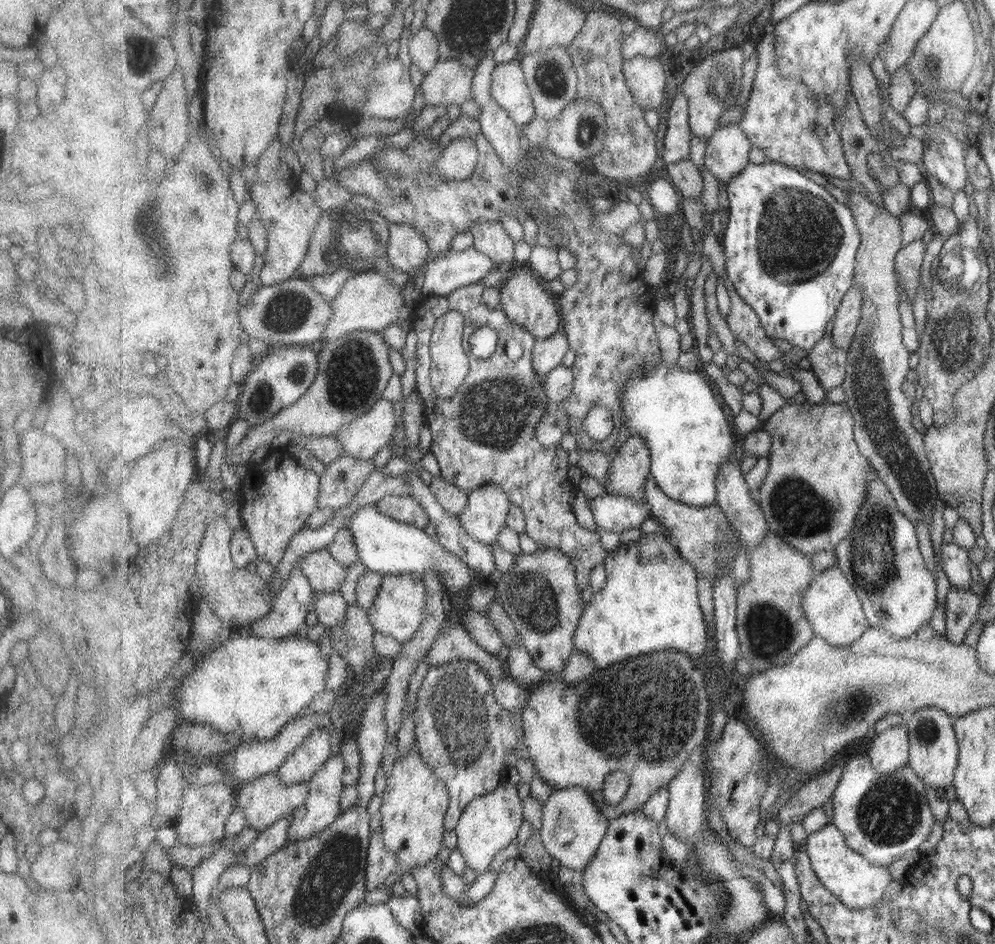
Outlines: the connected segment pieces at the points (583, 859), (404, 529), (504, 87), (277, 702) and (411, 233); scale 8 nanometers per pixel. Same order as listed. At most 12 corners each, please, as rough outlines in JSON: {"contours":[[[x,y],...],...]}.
{"contours":[[[555,788],[539,833],[574,872],[595,858],[610,824],[585,788]],[[376,505],[347,529],[384,575],[439,572],[448,593],[486,582],[436,535]],[[520,60],[497,64],[491,95],[517,125],[538,120]],[[233,635],[181,719],[272,740],[327,690],[319,641]],[[390,223],[388,264],[400,275],[431,257],[427,237],[411,224]]]}

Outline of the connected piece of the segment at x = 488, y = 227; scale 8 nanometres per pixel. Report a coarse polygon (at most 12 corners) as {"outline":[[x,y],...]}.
{"outline":[[501,222],[471,226],[475,248],[496,264],[515,261],[516,242]]}

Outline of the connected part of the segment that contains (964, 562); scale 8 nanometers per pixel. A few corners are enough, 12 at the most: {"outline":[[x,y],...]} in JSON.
{"outline":[[943,542],[941,569],[951,586],[970,591],[973,570],[969,551]]}

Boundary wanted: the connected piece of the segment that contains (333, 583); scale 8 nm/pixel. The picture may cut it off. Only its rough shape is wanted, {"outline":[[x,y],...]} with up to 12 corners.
{"outline":[[329,549],[299,565],[317,593],[336,592],[347,580]]}

